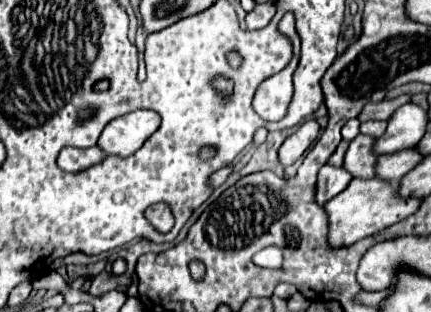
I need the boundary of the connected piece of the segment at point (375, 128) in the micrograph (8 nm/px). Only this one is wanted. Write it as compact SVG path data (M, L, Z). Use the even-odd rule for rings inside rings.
M367 121L361 123L361 133L371 135L371 137L381 137L387 129L387 121Z

